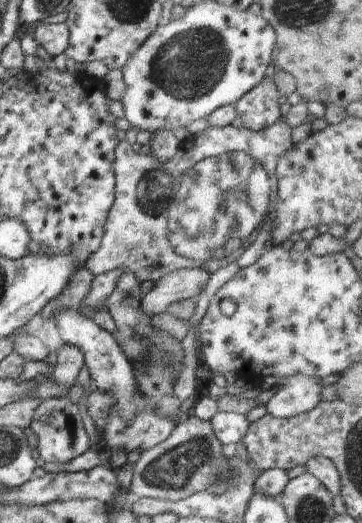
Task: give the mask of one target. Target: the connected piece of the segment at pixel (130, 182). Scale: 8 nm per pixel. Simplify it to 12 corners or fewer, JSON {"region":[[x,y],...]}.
{"region":[[281,118],[119,141],[85,267],[213,273],[273,205]]}

